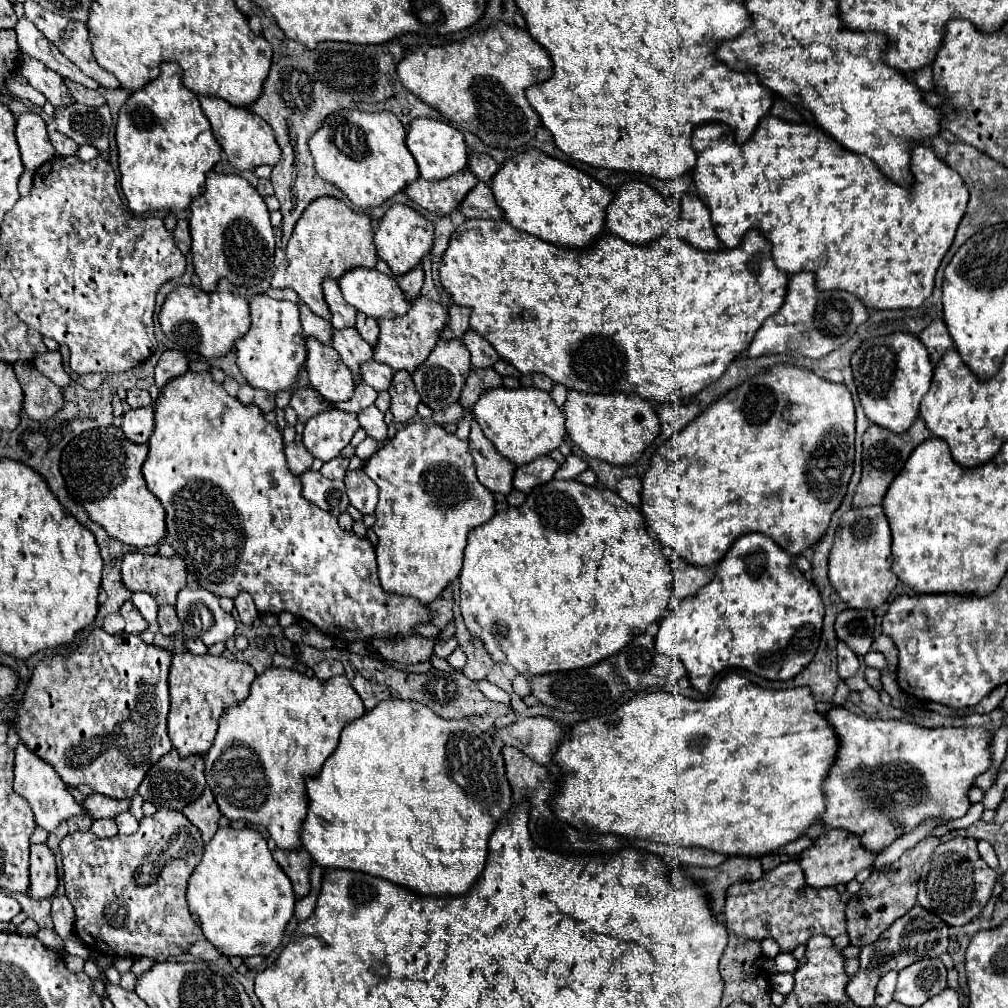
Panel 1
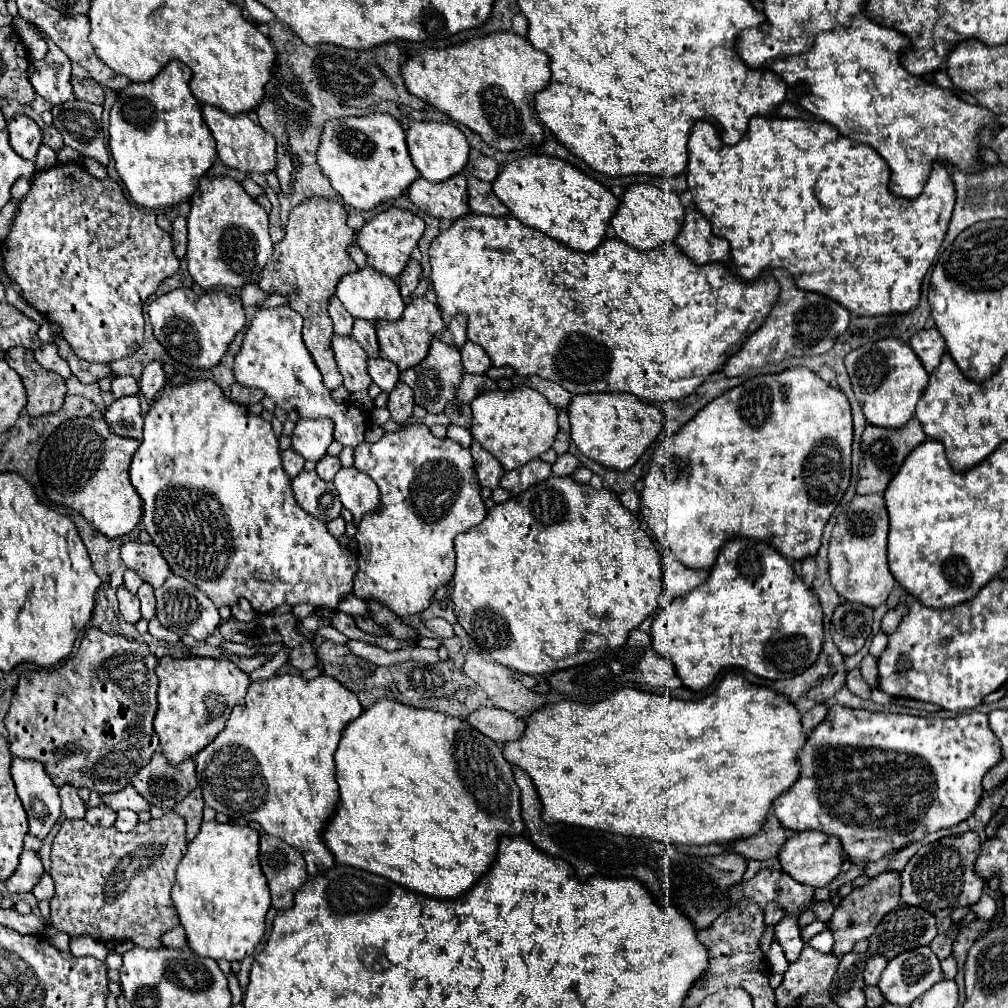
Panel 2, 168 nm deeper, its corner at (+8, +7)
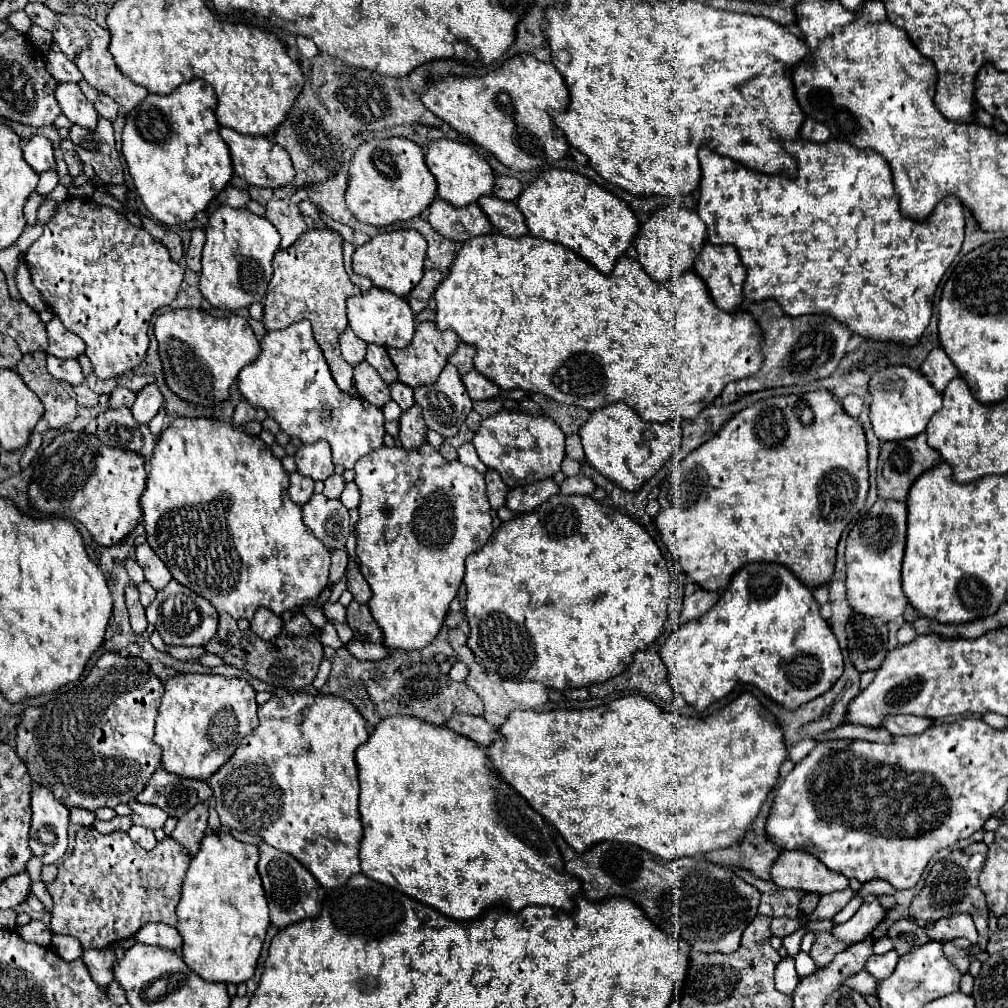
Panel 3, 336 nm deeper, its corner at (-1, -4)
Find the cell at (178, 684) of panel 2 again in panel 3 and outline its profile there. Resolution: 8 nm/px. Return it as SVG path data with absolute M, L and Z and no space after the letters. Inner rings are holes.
M178 673L164 683L154 743L162 749L162 767L180 777L206 781L236 751L242 737L258 727L256 693L244 679Z

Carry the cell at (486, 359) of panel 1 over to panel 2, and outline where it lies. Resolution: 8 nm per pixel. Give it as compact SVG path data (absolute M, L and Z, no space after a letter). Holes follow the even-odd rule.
M467 340L463 344L461 358L463 358L465 372L469 372L469 374L485 374L487 368L491 366L487 352L479 344L473 344L471 340Z

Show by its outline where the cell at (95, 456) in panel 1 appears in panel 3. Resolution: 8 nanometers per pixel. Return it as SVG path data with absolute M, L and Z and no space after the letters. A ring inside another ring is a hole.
M64 431L36 459L28 485L30 505L42 513L76 519L100 545L118 545L134 531L142 511L140 495L146 485L144 459L138 453L106 447L94 435Z

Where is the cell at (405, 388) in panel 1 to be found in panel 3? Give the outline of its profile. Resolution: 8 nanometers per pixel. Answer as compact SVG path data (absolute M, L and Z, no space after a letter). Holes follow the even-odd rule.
M414 405L410 407L410 411L404 411L400 417L400 435L398 439L402 441L402 447L408 451L418 449L424 441L426 441L426 423L422 419L420 407Z

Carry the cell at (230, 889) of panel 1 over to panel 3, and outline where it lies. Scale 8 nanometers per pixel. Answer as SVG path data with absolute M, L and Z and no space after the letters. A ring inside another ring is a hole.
M230 833L206 835L200 843L200 851L190 859L186 879L182 883L180 903L176 907L176 929L182 935L182 959L202 979L212 983L246 983L254 971L262 951L266 929L270 925L268 901L262 889L262 881L256 869L258 849L254 845L236 841Z

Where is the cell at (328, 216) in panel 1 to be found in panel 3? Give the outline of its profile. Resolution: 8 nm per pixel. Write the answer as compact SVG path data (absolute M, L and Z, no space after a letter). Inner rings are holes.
M310 229L306 231L292 247L282 249L274 255L272 261L272 281L266 291L264 301L264 327L284 329L304 317L312 323L314 339L322 347L328 367L336 385L342 391L352 389L352 365L348 365L340 353L340 335L344 333L346 319L346 299L358 295L360 289L350 281L344 263L342 263L342 237L336 231L326 229Z

